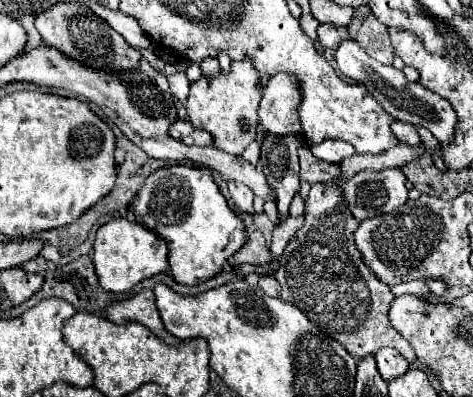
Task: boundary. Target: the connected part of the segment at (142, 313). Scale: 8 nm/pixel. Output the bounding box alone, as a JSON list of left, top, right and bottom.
[107,290,179,344]

